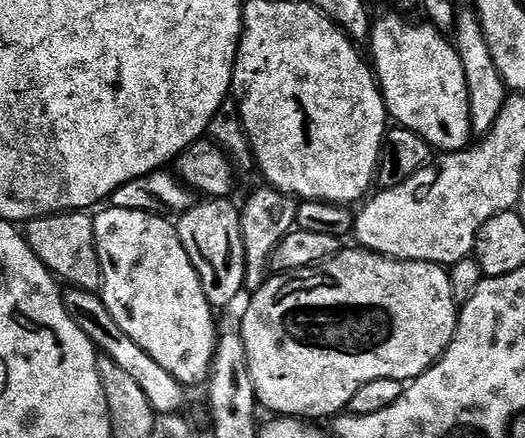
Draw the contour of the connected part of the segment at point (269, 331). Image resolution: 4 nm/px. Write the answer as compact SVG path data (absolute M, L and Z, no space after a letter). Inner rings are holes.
M359 246L345 247L343 250L323 260L321 264L313 264L311 268L294 270L291 274L272 274L257 292L251 293L252 301L244 312L244 321L238 325L238 331L244 338L248 354L248 369L254 382L256 402L261 409L276 412L280 418L303 418L308 422L320 422L323 416L335 417L347 409L350 398L366 386L366 382L374 382L378 378L394 378L401 382L411 382L432 367L443 356L446 349L456 337L456 323L460 320L458 302L452 289L452 273L445 265L431 264L421 260L394 260L391 256L380 256L377 252L369 252Z

